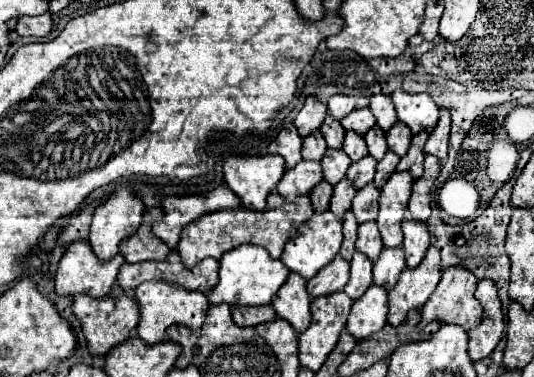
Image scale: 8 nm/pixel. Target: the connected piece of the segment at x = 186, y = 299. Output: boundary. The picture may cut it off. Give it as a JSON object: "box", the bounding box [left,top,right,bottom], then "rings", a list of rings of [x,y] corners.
{"box":[134,280,210,344],"rings":[[[158,280],[158,282],[144,282],[136,288],[134,292],[136,300],[138,300],[138,306],[140,306],[140,322],[138,322],[138,336],[148,342],[148,344],[156,344],[156,342],[162,342],[164,340],[164,334],[166,330],[172,326],[172,324],[184,324],[188,326],[194,334],[200,332],[200,326],[206,318],[206,310],[210,308],[210,302],[206,298],[206,294],[202,292],[190,292],[178,284],[172,284],[172,282],[164,282],[164,280]]]}

